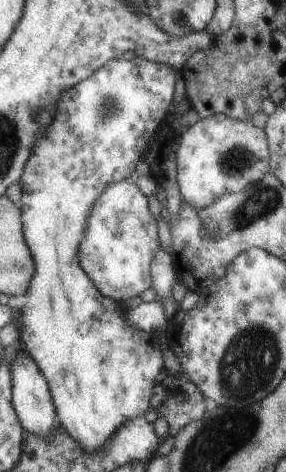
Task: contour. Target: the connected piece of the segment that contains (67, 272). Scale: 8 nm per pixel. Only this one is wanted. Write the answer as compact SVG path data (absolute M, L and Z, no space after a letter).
M137 55L131 60L115 58L103 64L99 69L96 69L93 75L82 79L78 84L71 86L68 90L62 91L53 111L55 118L46 128L38 129L36 133L36 143L29 159L27 159L24 165L19 179L20 186L22 187L19 204L22 213L23 233L34 261L33 277L31 277L30 285L25 295L23 295L26 297L25 305L22 307L22 312L17 321L19 325L19 343L21 344L22 351L35 360L43 377L49 384L57 421L60 427L82 447L82 452L98 453L98 451L104 448L106 443L114 437L114 433L117 432L127 420L139 414L145 415L145 413L151 409L150 397L153 395L157 377L164 367L162 349L149 335L137 331L135 327L127 323L127 320L122 316L123 313L127 311L125 305L105 297L97 289L88 273L80 266L78 249L80 243L84 240L84 233L87 229L87 218L89 217L89 212L95 200L111 182L128 179L131 172L135 171L134 169L137 167L137 163L144 159L144 153L150 143L150 137L153 135L155 128L158 128L161 123L163 123L164 117L168 112L168 107L171 105L171 102L173 102L176 81L175 75L177 72L175 68L167 64L152 62Z

